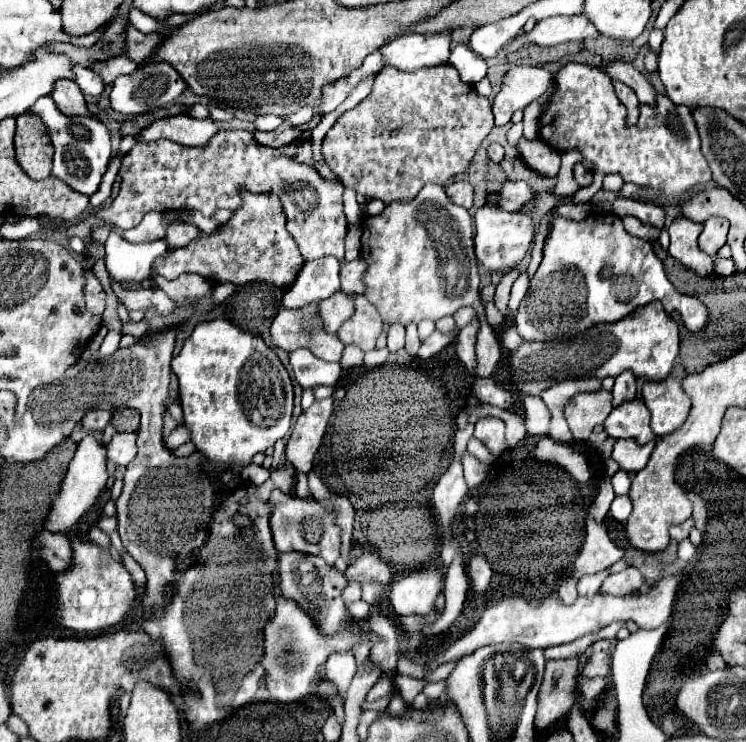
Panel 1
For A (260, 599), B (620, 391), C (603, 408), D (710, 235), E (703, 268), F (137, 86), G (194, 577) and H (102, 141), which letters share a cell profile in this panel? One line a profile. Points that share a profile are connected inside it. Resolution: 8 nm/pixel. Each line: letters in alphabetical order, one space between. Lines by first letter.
A G
B
C
D
E
F
H

